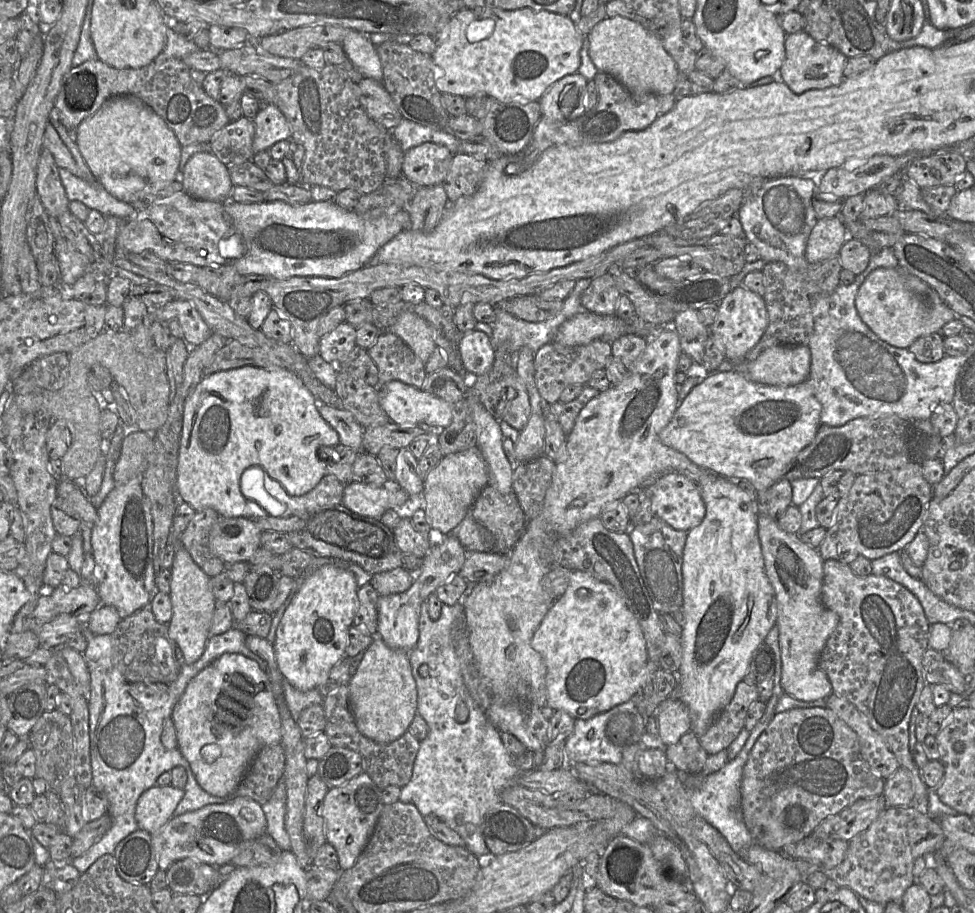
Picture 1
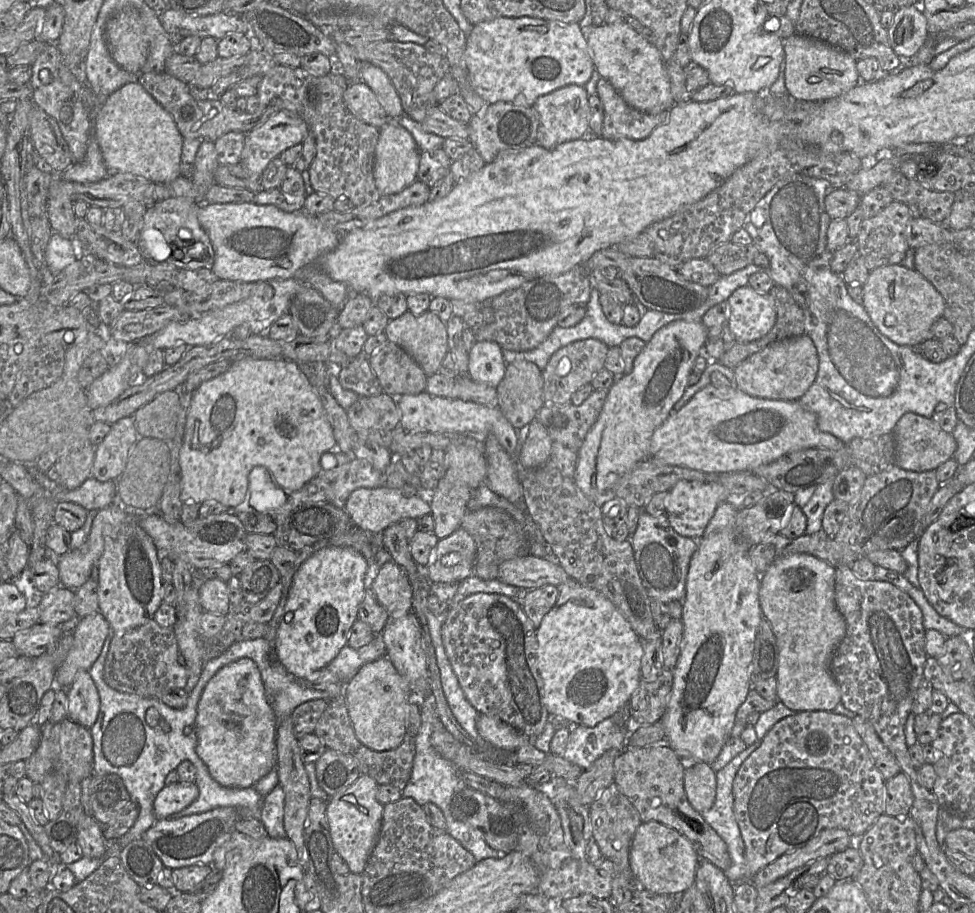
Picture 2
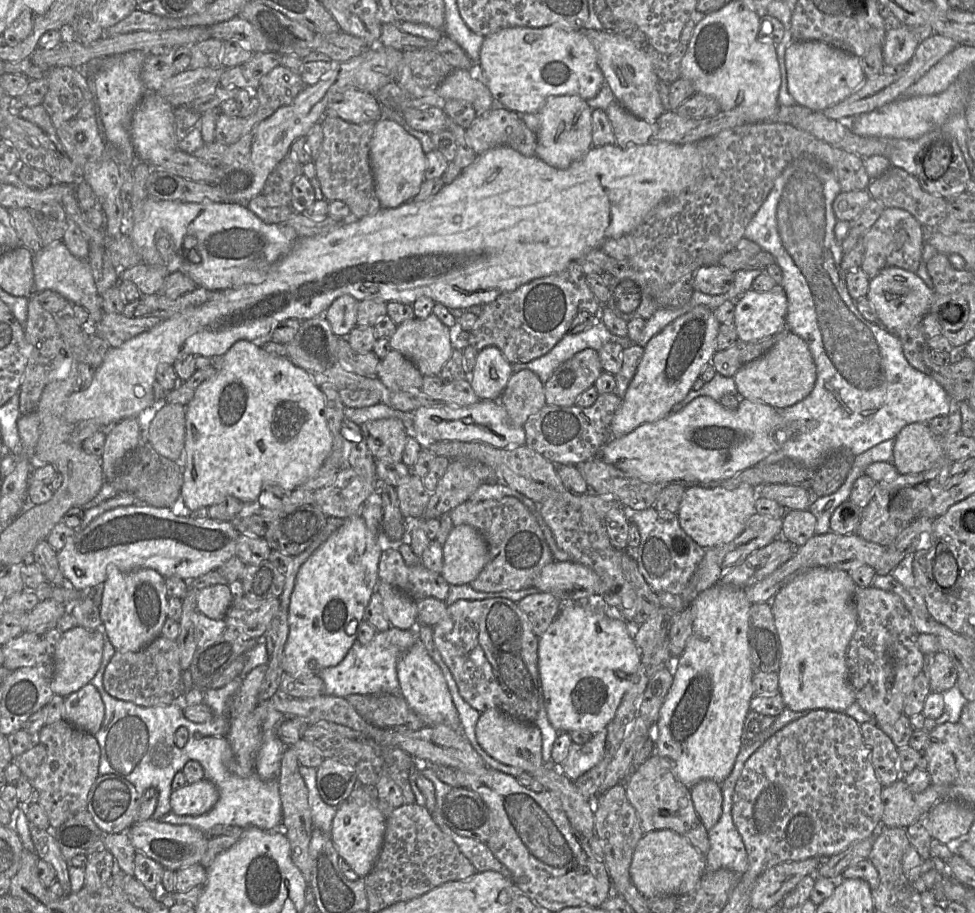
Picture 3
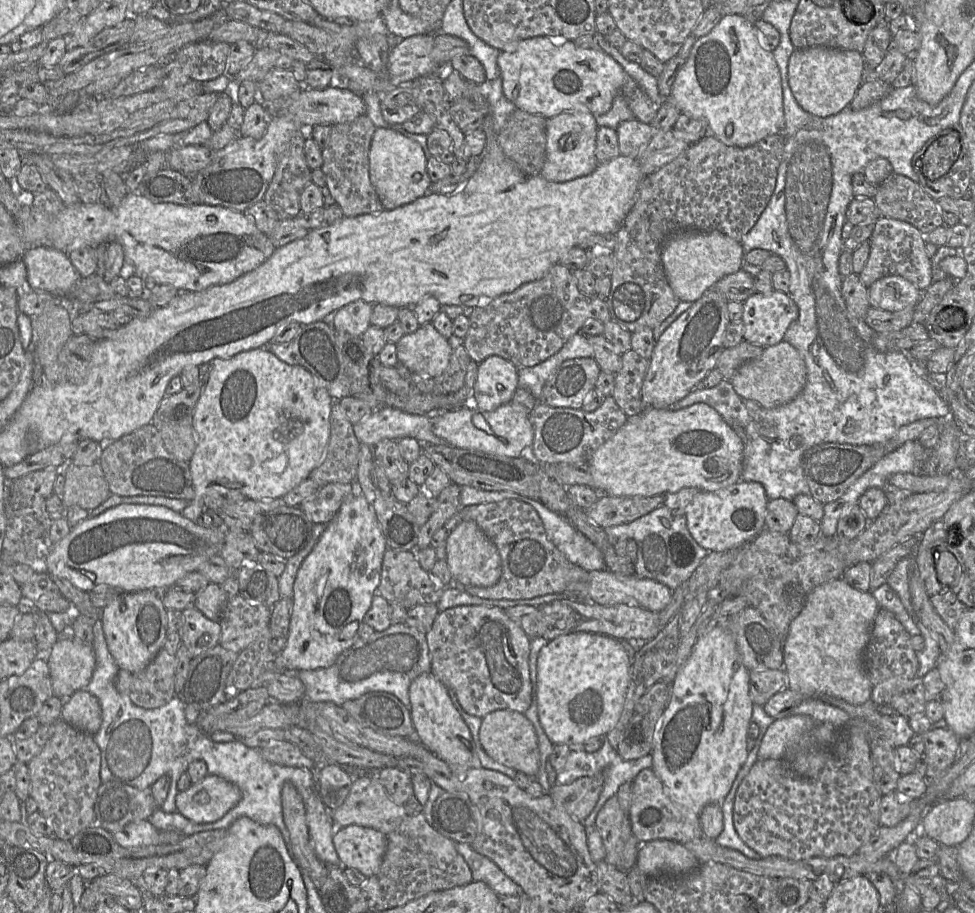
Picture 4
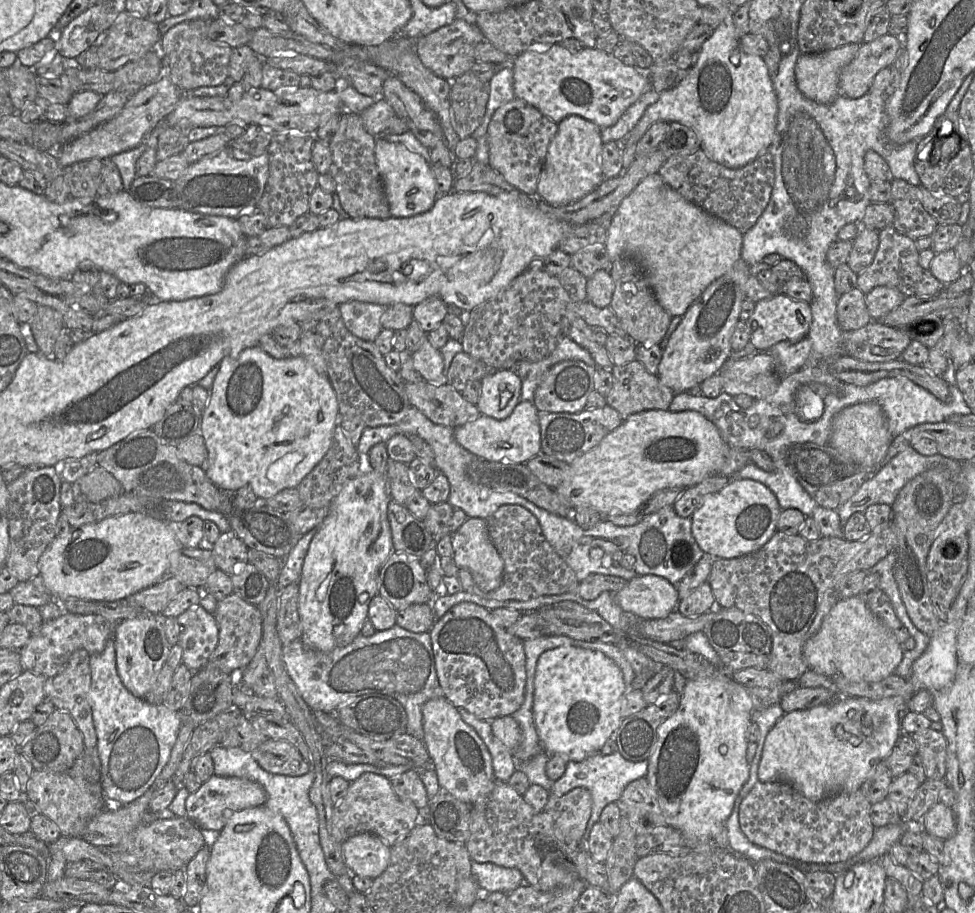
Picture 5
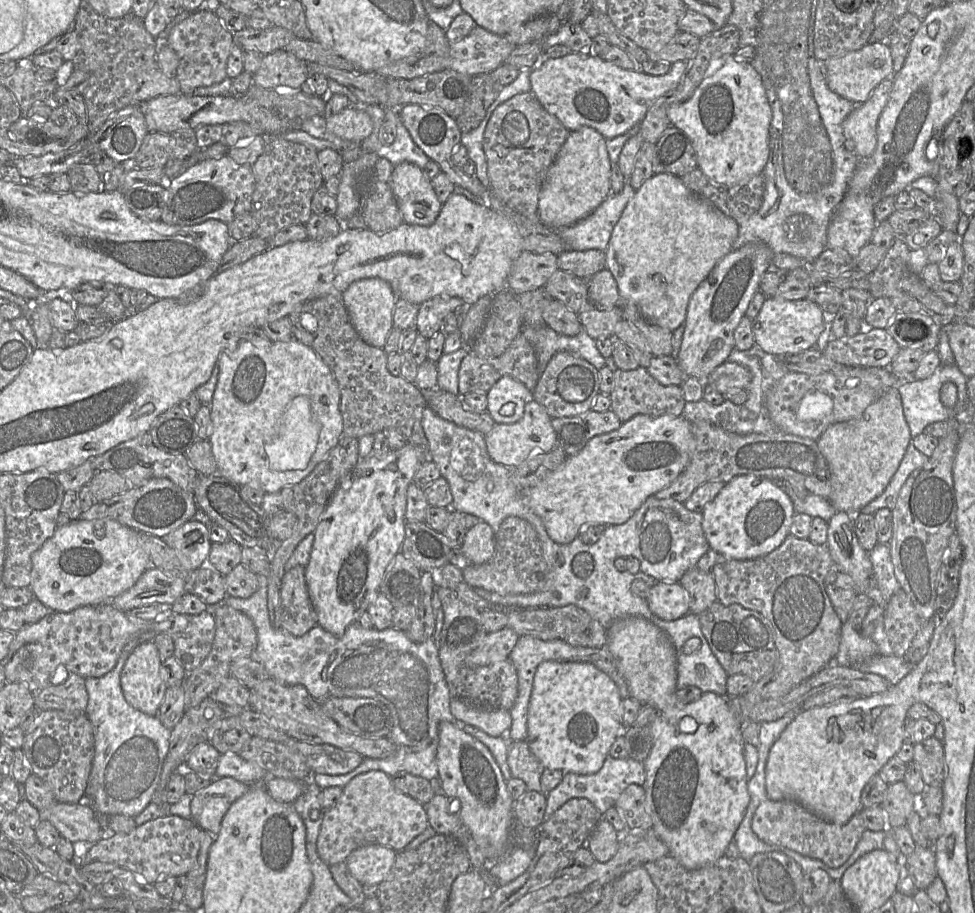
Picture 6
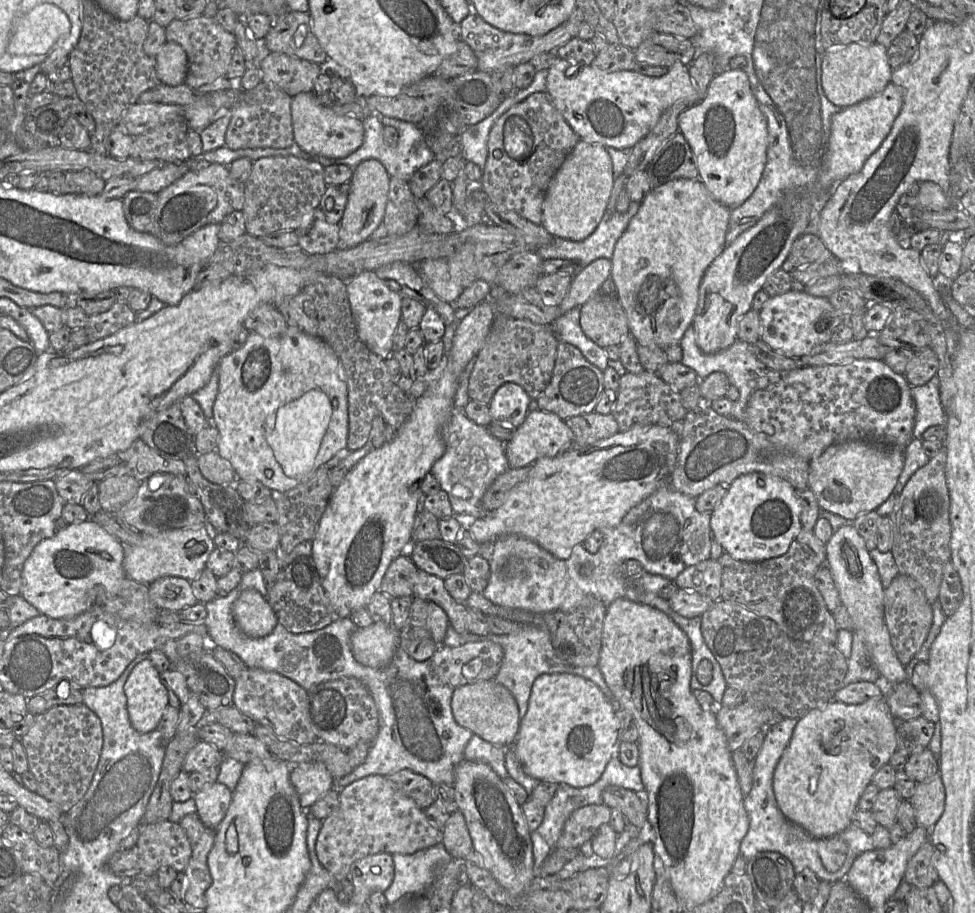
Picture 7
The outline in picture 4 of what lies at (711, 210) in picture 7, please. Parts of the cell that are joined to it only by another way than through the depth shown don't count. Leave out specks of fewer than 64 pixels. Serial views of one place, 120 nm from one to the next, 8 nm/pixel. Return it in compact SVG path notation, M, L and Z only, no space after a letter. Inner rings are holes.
M680 231L670 236L661 250L668 283L680 301L694 303L723 277L736 273L744 264L741 242L719 232Z

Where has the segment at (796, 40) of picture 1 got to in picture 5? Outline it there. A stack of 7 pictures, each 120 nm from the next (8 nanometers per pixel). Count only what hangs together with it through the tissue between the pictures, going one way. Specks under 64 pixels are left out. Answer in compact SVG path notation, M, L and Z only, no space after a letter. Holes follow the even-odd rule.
M848 44L830 51L801 53L795 65L799 91L819 104L831 104L841 94L839 74L856 56L861 44Z

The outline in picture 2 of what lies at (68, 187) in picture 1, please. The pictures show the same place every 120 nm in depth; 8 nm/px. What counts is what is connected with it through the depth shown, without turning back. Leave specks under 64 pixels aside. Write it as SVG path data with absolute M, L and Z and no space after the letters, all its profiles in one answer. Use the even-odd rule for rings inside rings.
M90 118L89 139L84 159L74 163L62 173L62 178L70 182L95 183L109 175L109 170L103 161L98 142L93 133Z

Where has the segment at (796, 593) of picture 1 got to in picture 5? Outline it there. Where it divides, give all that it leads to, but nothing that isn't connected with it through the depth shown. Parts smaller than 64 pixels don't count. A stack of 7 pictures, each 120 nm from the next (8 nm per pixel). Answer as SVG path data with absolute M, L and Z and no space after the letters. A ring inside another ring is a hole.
M860 597L841 598L824 617L820 629L803 646L810 670L832 677L842 675L851 682L877 682L894 674L904 649Z

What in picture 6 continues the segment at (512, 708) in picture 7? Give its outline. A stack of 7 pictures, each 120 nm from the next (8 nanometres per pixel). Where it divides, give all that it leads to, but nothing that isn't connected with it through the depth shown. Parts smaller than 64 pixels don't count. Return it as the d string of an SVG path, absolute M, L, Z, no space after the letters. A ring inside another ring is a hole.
M453 697L450 710L458 723L477 727L493 737L505 737L512 718L509 710L482 707Z

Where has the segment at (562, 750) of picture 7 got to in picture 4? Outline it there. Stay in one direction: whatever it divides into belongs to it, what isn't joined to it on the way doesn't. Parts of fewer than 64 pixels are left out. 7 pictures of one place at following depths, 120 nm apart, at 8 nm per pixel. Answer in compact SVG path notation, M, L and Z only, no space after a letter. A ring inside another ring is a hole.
M572 632L561 635L549 641L539 652L537 661L537 699L538 715L542 728L550 741L554 744L567 744L569 746L582 745L594 737L605 737L617 724L623 709L625 695L631 677L632 662L620 640L613 637L590 632Z

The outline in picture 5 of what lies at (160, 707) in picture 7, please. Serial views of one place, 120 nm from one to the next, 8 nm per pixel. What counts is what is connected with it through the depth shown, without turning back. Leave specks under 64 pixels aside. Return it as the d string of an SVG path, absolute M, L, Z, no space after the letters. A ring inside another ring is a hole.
M140 613L133 619L118 622L113 631L116 669L125 688L135 697L144 699L166 664L170 648L162 615Z

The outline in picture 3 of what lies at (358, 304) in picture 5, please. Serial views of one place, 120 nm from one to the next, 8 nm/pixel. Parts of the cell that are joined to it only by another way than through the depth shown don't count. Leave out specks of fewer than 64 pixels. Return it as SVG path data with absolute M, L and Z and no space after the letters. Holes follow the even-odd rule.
M342 295L325 311L324 317L338 337L346 337L357 326L358 302L351 295Z

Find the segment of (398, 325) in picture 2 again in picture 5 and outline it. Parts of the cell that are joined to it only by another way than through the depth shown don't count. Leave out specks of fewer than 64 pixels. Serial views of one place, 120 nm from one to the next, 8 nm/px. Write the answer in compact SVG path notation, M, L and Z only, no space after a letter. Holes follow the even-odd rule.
M428 339L414 353L410 354L414 368L429 384L443 385L446 382L444 361L440 350L435 349Z

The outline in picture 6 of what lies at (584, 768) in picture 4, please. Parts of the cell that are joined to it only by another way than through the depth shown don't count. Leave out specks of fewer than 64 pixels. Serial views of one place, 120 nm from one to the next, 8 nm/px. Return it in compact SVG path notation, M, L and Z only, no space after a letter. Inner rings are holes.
M608 755L602 768L589 775L566 773L560 784L547 794L547 806L545 820L548 819L564 803L572 798L586 798L591 801L603 816L606 811L613 807L620 794L630 785L644 785L646 779L645 766L632 758L616 759Z

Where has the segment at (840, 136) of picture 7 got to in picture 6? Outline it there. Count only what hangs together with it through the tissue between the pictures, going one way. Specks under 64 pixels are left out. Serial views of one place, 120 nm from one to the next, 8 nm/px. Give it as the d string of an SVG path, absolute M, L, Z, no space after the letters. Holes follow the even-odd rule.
M892 79L883 80L869 99L857 105L842 123L846 147L860 159L871 156L876 149L878 119L888 103L892 89Z

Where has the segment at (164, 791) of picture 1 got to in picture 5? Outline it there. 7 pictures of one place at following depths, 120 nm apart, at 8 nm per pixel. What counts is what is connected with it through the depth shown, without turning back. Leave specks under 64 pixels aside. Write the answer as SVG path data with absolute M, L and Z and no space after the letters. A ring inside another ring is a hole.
M212 775L194 793L190 793L185 801L187 818L202 830L221 831L226 821L236 811L264 806L267 795L264 788L256 783L238 777Z

